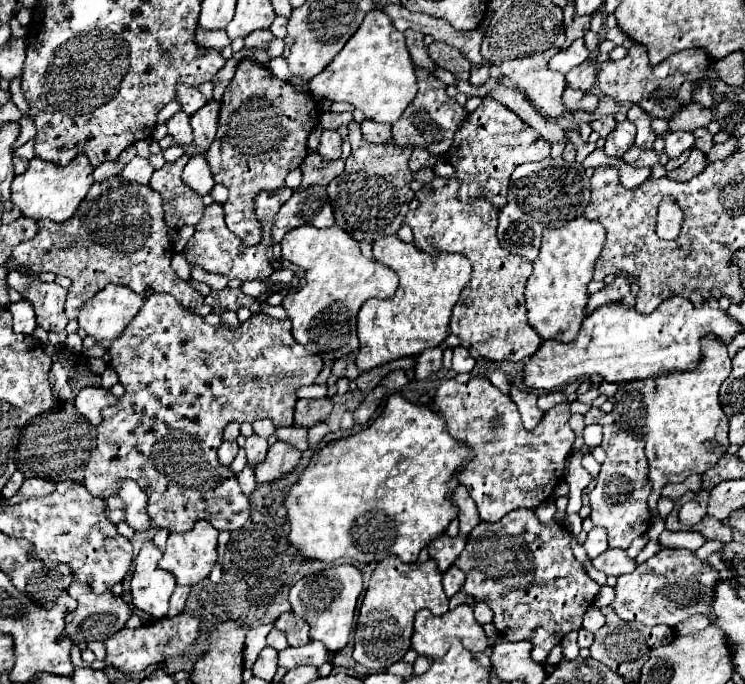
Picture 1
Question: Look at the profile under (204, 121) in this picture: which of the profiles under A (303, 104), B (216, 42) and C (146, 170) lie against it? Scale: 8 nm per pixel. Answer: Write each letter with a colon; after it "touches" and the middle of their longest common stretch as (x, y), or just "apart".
A: touches (217, 127)
B: apart
C: apart

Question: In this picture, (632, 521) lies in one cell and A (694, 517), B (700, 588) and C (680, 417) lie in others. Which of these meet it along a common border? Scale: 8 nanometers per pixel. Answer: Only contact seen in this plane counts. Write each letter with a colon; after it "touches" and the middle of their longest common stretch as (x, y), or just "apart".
A: apart
B: apart
C: touches (646, 460)

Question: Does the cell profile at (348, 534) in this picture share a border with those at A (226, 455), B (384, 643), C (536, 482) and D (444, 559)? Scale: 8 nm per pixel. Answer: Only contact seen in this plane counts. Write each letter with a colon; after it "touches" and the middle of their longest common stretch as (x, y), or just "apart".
A: apart
B: touches (399, 557)
C: touches (456, 440)
D: touches (433, 538)

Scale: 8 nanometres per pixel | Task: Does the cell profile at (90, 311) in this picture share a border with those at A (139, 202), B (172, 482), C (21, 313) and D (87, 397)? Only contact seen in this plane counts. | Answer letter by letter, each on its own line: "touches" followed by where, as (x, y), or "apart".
A: touches (114, 284)
B: touches (126, 325)
C: apart
D: apart

